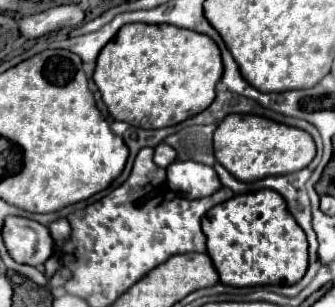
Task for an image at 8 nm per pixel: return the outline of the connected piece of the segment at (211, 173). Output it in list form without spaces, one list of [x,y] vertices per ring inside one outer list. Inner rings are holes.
[[[173,161],[167,167],[167,185],[177,195],[187,199],[201,199],[213,195],[221,181],[213,167],[197,161]]]

